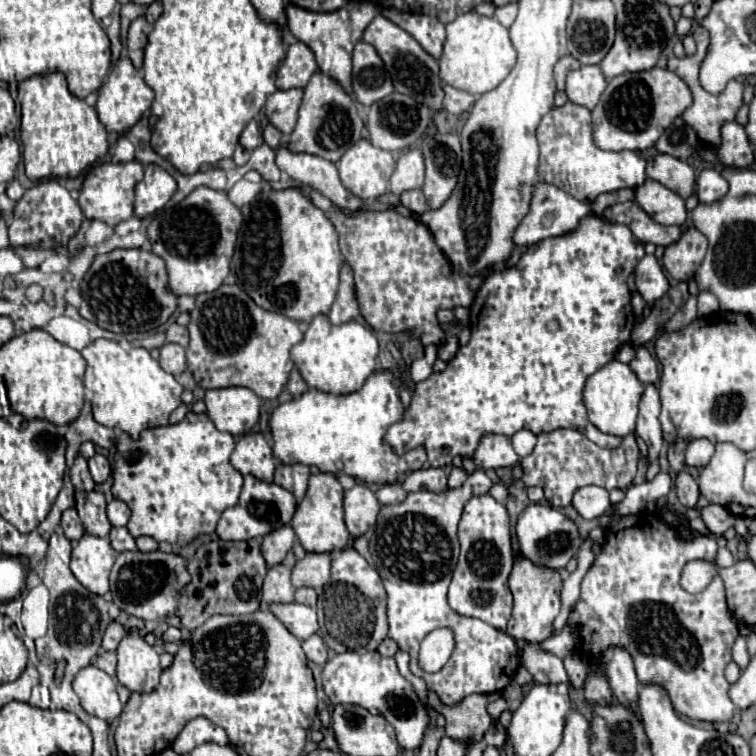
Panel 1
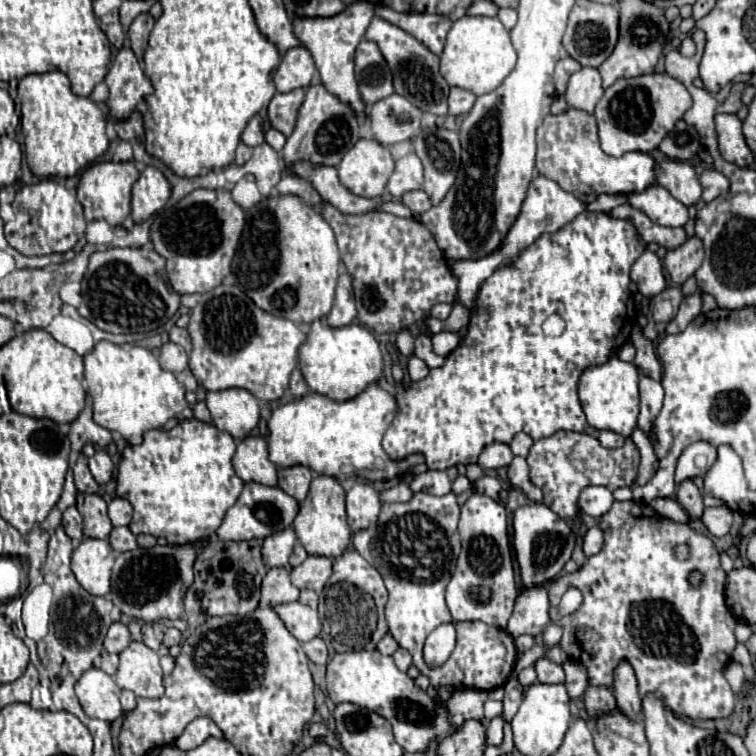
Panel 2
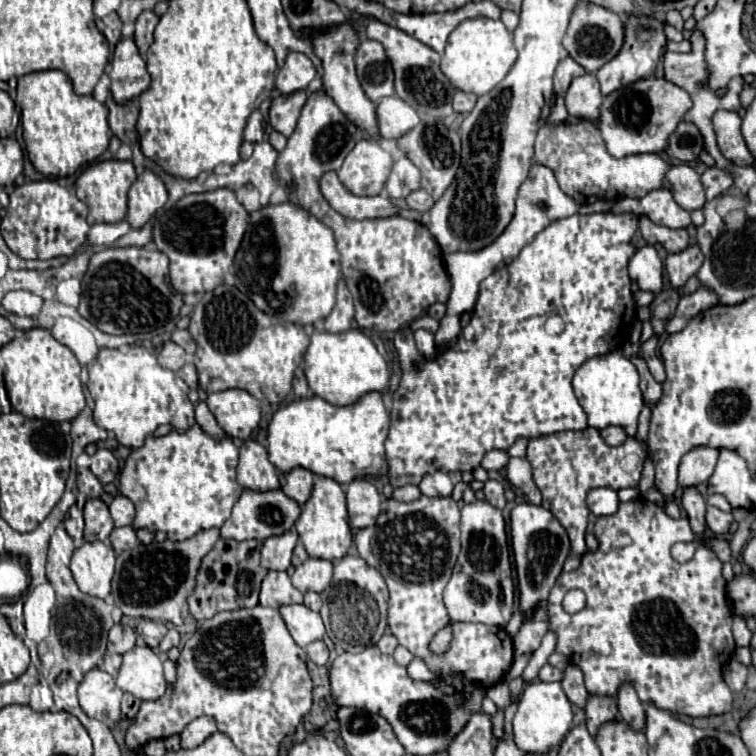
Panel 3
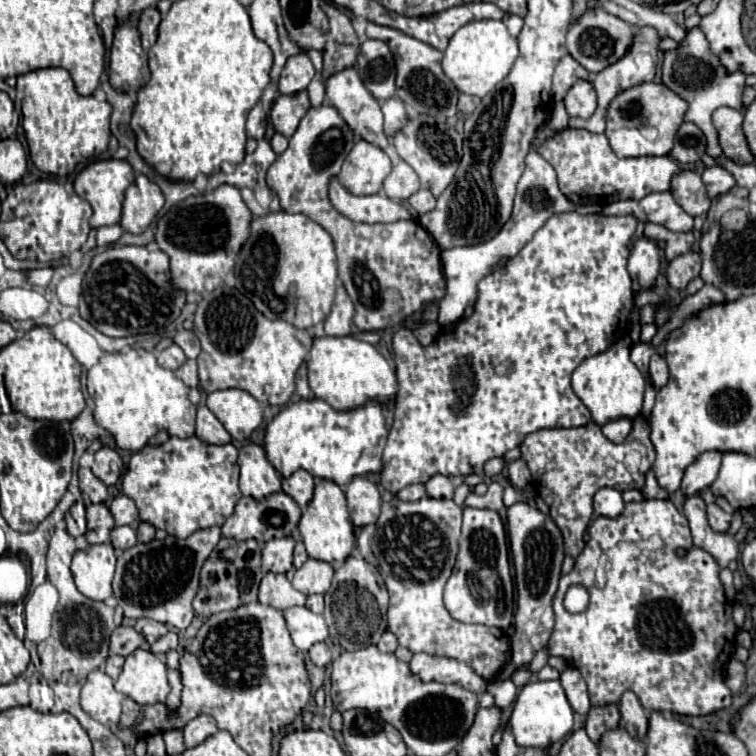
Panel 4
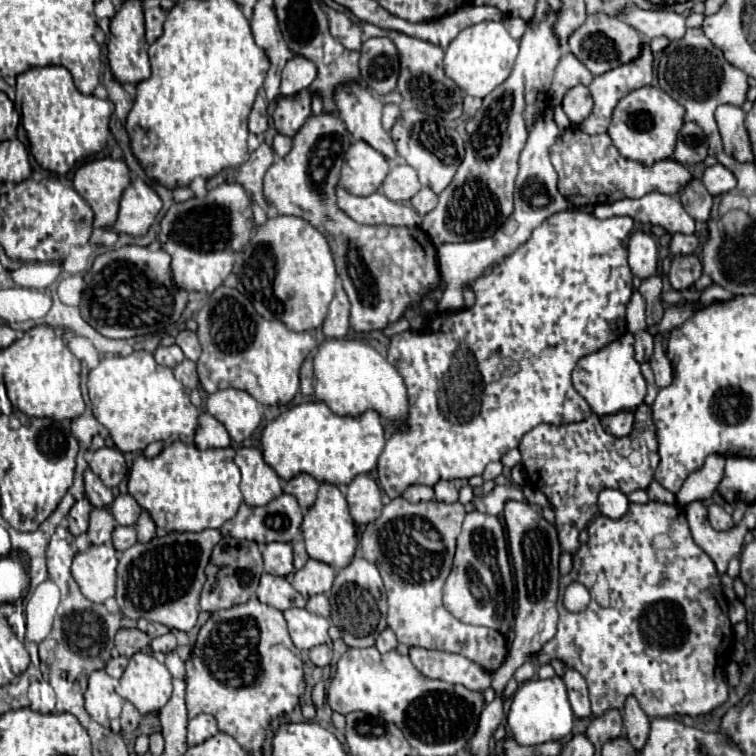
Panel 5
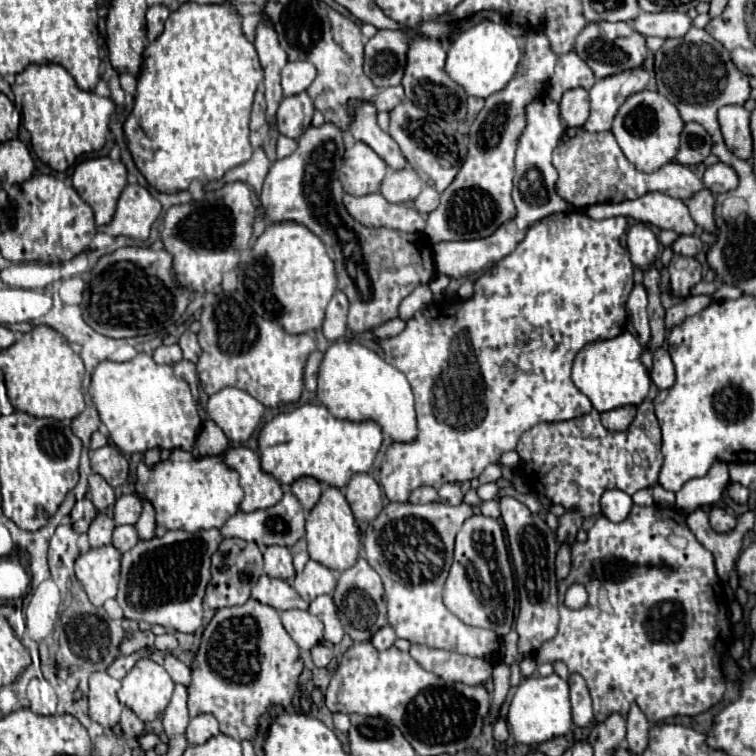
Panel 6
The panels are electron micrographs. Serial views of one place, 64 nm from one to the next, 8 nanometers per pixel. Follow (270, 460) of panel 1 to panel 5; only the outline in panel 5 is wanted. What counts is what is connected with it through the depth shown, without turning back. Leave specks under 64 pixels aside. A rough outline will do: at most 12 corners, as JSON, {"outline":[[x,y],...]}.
{"outline":[[238,448],[246,504],[264,506],[282,494],[282,480],[258,448]]}

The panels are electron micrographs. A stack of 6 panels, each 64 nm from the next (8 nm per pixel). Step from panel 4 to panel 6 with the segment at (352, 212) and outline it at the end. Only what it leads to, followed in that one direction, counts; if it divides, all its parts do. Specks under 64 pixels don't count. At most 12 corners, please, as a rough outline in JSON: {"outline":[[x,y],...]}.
{"outline":[[382,194],[342,196],[364,226],[422,232],[424,216]]}

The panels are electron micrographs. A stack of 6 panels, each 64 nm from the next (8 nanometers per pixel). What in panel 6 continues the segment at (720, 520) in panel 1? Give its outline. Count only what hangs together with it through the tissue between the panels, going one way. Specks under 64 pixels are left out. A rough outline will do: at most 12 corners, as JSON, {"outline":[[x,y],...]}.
{"outline":[[712,506],[710,526],[716,532],[730,532],[736,518]]}

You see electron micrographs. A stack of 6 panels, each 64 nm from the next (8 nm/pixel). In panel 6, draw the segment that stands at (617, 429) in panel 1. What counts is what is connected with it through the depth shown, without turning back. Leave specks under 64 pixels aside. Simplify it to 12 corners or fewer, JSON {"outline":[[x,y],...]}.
{"outline":[[630,332],[588,344],[572,368],[598,412],[638,406],[650,388]]}

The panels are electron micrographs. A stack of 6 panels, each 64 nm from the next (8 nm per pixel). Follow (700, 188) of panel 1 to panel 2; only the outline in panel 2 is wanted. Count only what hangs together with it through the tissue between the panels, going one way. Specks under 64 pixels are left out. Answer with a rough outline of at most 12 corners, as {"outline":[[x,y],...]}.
{"outline":[[714,168],[702,172],[702,202],[726,194],[728,178]]}

